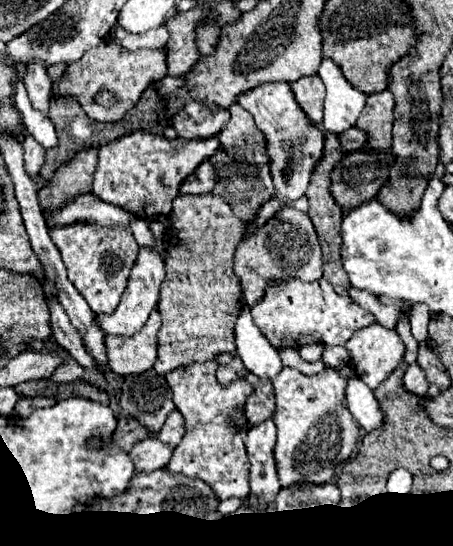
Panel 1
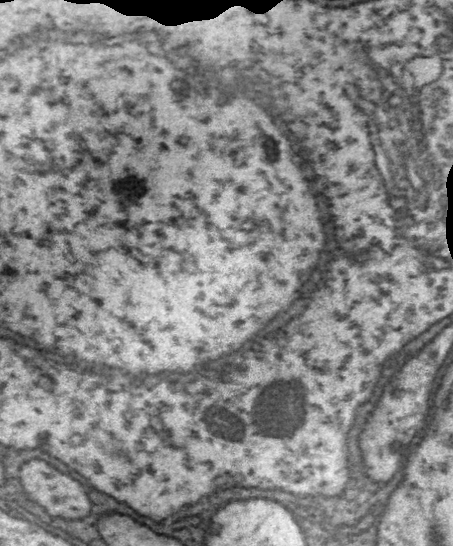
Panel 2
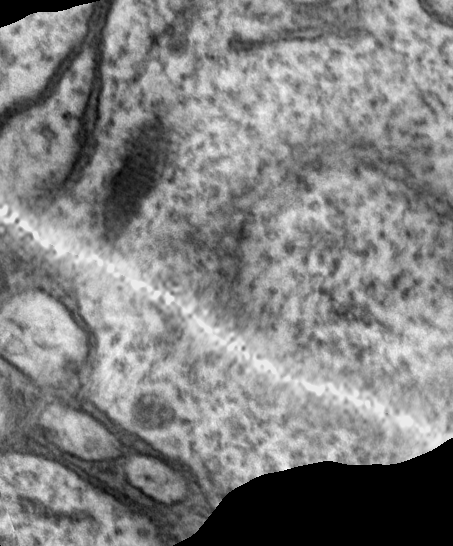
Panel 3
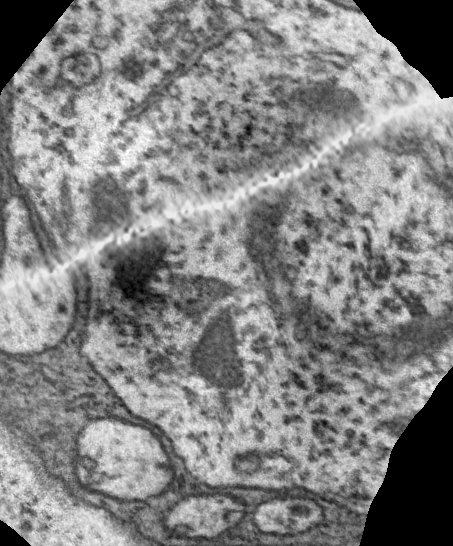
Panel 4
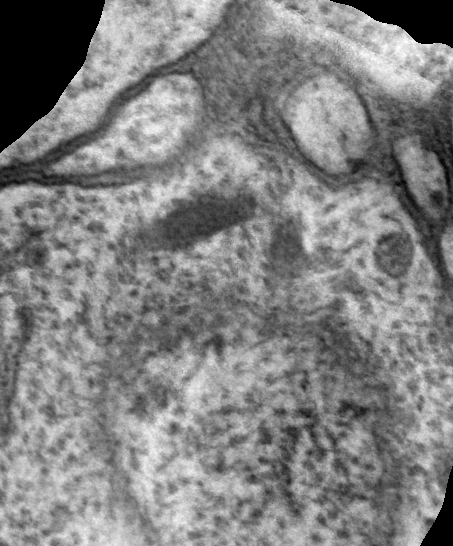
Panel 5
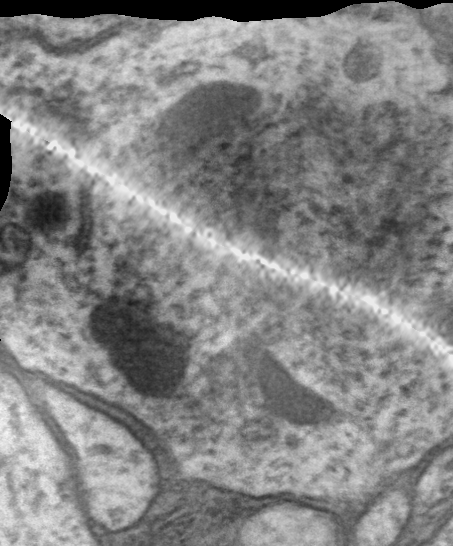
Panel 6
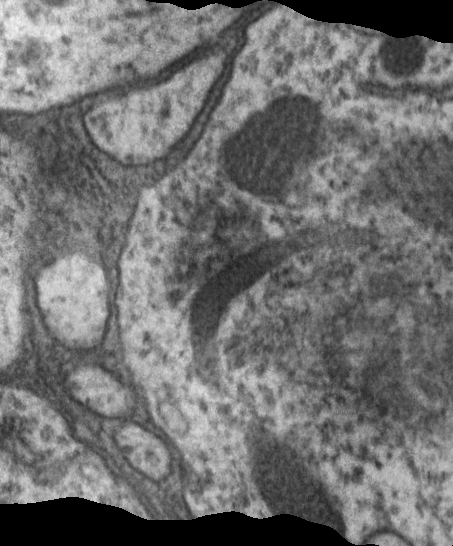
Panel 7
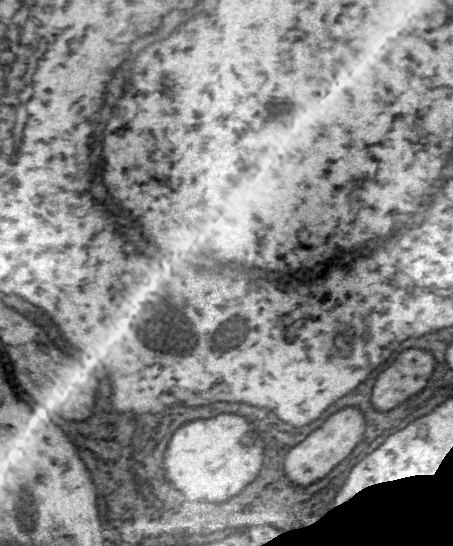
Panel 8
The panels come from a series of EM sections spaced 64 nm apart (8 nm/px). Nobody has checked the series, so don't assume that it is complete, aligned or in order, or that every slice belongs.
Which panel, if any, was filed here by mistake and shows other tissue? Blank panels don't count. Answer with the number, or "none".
1

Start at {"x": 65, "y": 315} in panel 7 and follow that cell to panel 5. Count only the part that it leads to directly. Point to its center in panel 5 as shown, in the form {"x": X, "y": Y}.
{"x": 329, "y": 120}

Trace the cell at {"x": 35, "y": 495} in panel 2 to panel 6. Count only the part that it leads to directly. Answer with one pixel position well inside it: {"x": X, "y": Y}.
{"x": 446, "y": 473}

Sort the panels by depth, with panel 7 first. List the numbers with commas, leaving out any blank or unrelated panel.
7, 6, 4, 3, 5, 8, 2

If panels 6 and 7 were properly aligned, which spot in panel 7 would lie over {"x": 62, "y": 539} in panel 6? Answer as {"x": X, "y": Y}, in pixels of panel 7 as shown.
{"x": 76, "y": 67}

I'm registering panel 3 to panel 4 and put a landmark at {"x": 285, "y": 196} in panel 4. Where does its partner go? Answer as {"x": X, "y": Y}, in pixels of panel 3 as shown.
{"x": 301, "y": 197}

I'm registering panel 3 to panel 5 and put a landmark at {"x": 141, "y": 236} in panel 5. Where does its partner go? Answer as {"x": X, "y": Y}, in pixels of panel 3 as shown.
{"x": 144, "y": 146}

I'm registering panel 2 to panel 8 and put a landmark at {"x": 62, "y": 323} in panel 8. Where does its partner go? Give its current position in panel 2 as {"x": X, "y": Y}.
{"x": 368, "y": 371}

